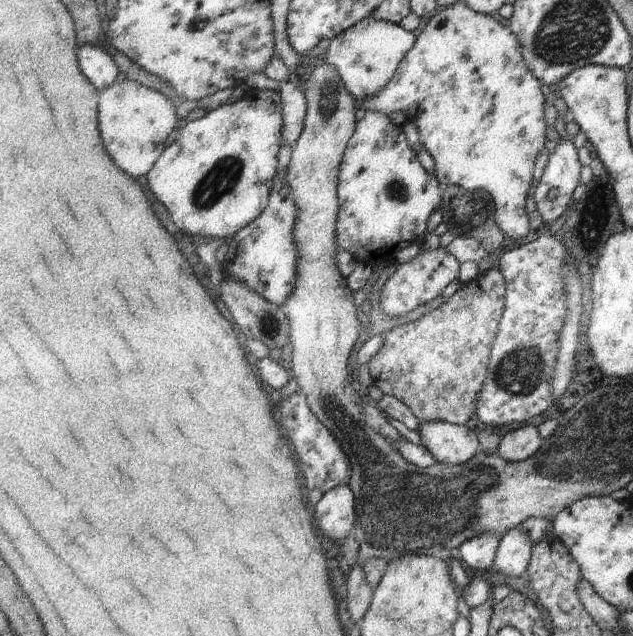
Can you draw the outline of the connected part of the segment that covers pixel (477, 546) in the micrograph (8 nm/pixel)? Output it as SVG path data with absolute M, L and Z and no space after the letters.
M484 532L459 547L462 564L469 573L490 573L502 538L503 535Z

